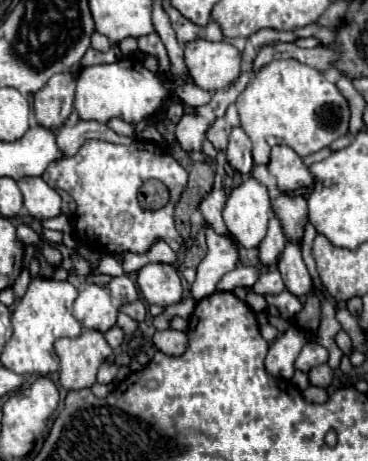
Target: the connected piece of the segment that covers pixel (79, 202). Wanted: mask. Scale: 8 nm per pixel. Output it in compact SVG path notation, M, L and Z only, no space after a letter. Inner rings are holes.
M90 139L74 157L62 157L50 163L42 179L50 187L64 189L76 201L74 229L78 231L78 237L104 239L104 243L100 245L102 251L110 251L112 255L124 251L146 253L158 237L164 239L174 251L180 251L182 237L174 225L174 207L180 201L182 191L186 189L188 173L170 153L162 151L158 145L148 141L114 145L102 139ZM148 179L158 179L170 189L170 201L160 211L144 211L138 205L138 189ZM118 217L120 229L112 231L112 227L118 225L112 221L116 221ZM108 231L112 231L112 235L108 235ZM106 237L112 237L112 243L108 243Z

